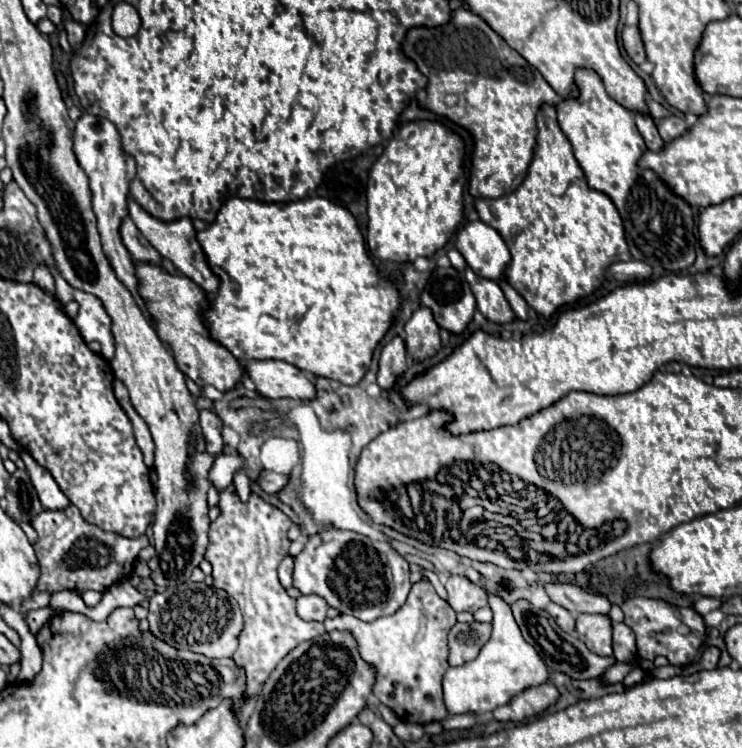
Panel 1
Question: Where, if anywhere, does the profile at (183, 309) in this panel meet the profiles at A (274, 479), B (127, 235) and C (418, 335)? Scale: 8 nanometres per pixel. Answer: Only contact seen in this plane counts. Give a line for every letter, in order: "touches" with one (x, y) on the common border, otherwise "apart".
A: apart
B: touches (147, 261)
C: apart

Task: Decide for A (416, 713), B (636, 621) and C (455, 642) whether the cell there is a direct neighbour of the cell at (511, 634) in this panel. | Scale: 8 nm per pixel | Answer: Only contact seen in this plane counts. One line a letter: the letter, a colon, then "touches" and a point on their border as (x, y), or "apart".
A: touches (442, 692)
B: apart
C: touches (479, 650)

